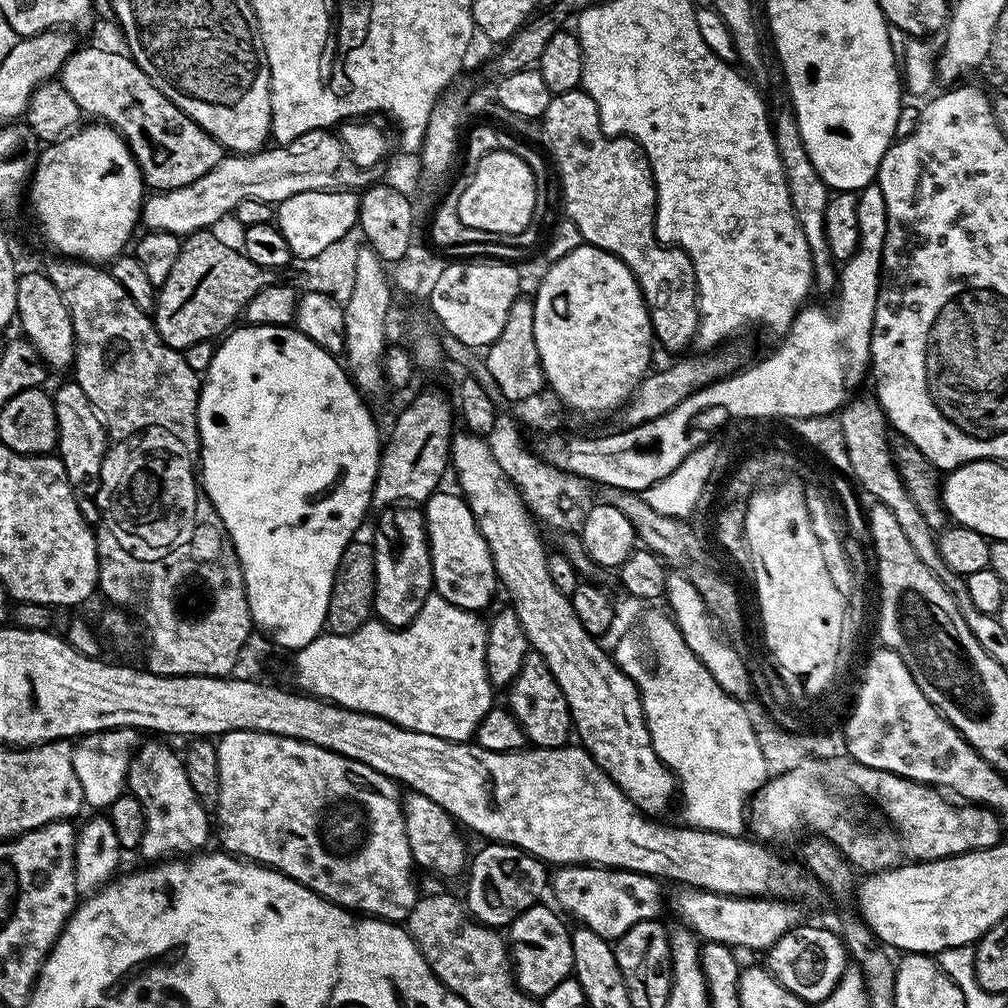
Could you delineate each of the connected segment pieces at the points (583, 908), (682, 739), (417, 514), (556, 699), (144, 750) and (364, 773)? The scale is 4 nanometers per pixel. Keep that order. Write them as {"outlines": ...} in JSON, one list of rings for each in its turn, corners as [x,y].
{"outlines":[[[[575,864],[564,866],[560,872],[551,877],[550,888],[556,891],[556,900],[576,919],[577,925],[589,928],[594,934],[598,934],[602,939],[609,942],[616,941],[630,926],[634,926],[643,920],[657,919],[660,912],[660,887],[659,879],[651,876],[643,876],[640,872],[624,872],[620,868],[598,868],[595,864]]],[[[646,613],[640,620],[640,629],[617,642],[614,659],[636,684],[654,750],[678,781],[678,796],[681,801],[684,799],[683,823],[689,828],[740,836],[746,828],[746,809],[750,801],[770,779],[758,738],[750,724],[749,709],[718,686],[706,666],[683,640],[671,615]]],[[[393,506],[379,513],[380,529],[376,532],[376,593],[374,594],[375,619],[389,628],[404,628],[422,610],[424,599],[433,591],[432,555],[428,549],[428,530],[424,526],[424,514],[416,506]]],[[[535,650],[529,651],[522,670],[514,678],[506,695],[506,707],[522,726],[529,745],[537,748],[563,748],[569,743],[568,735],[573,735],[574,725],[566,694],[562,694],[562,686],[558,686],[554,674],[550,674],[550,666],[546,666],[542,654]]],[[[143,744],[135,749],[126,781],[127,791],[138,798],[144,814],[139,855],[144,855],[148,862],[163,862],[169,858],[188,858],[207,849],[210,812],[194,794],[183,759],[164,744]]],[[[228,732],[215,745],[220,786],[214,824],[220,827],[219,847],[223,851],[286,874],[350,912],[378,920],[407,921],[418,891],[412,881],[414,863],[407,841],[402,792],[396,781],[322,746],[265,732]]]]}

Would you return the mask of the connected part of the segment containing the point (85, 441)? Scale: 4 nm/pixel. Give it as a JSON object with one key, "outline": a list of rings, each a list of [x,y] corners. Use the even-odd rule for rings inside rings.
{"outline":[[[68,382],[61,386],[52,396],[54,410],[58,418],[58,455],[64,463],[64,473],[68,479],[68,485],[72,487],[74,498],[78,502],[78,510],[89,522],[100,519],[100,508],[95,502],[100,492],[100,475],[102,474],[102,462],[104,452],[108,449],[108,433],[103,419],[96,407],[86,398],[86,390],[74,382]]]}

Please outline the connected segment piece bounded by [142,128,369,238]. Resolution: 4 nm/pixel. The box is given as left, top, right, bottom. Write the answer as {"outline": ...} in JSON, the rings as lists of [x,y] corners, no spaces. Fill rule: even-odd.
{"outline":[[[315,128],[294,138],[287,146],[268,146],[258,152],[225,155],[218,166],[202,174],[202,178],[181,188],[149,195],[142,205],[142,224],[153,232],[169,232],[187,238],[208,230],[204,228],[218,223],[223,216],[231,217],[244,199],[257,199],[277,206],[294,194],[306,191],[360,190],[369,183],[368,176],[367,171],[352,164],[335,131]]]}

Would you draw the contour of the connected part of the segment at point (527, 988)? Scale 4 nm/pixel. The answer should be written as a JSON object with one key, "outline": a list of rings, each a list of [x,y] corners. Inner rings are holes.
{"outline":[[[543,903],[526,909],[506,928],[506,951],[510,957],[510,968],[514,973],[514,984],[519,991],[533,998],[542,998],[558,986],[558,982],[569,979],[572,970],[572,933]]]}

